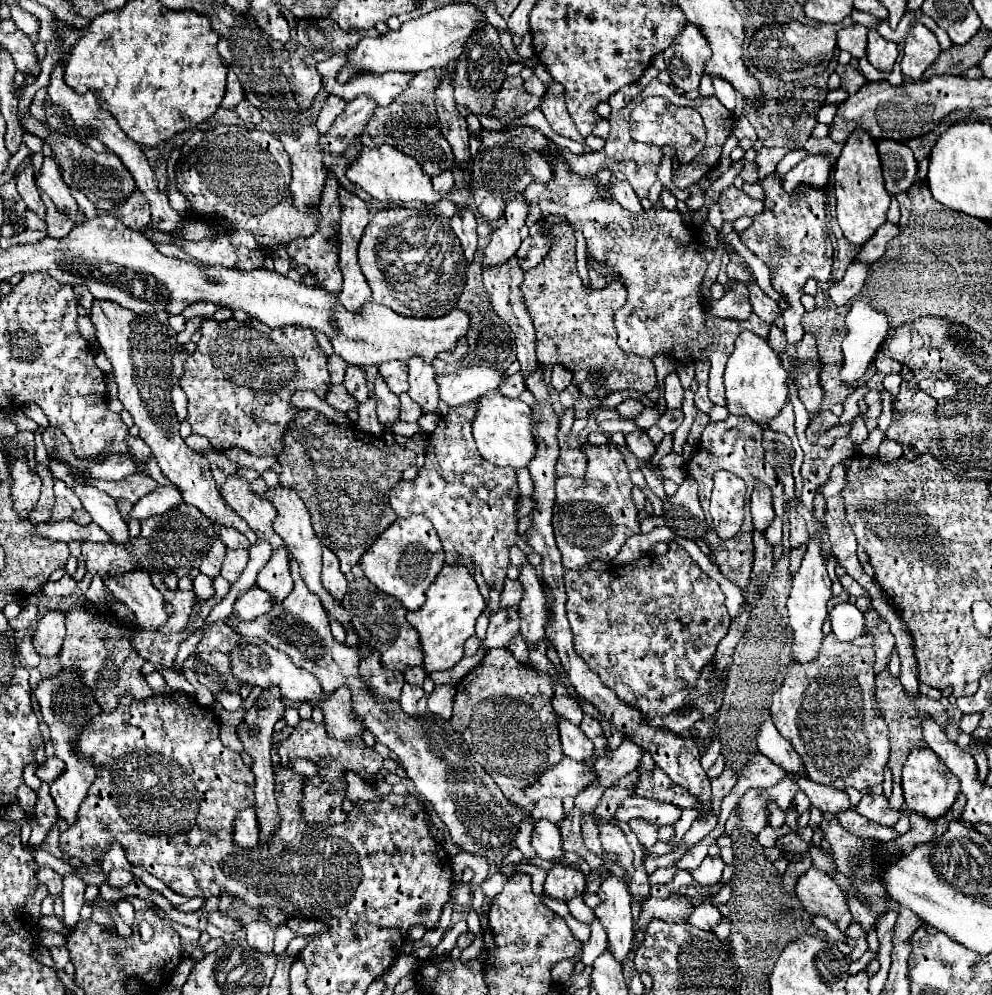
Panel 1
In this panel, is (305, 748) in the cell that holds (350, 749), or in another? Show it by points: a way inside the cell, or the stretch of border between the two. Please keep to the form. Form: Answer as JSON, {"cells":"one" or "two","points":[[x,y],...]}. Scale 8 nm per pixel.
{"cells":"one","points":[[321,746]]}

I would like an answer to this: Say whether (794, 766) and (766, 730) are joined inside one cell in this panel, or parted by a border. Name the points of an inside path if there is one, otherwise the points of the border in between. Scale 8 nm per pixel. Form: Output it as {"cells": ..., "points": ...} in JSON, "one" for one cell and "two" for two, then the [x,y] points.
{"cells":"one","points":[[773,742]]}

